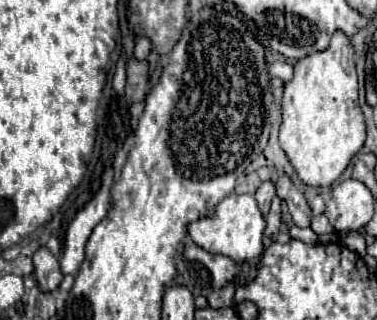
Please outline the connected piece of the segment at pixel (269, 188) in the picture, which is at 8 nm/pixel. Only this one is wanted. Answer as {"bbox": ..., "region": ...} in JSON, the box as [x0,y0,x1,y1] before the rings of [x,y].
{"bbox":[256,180,276,216],"region":[[[268,180],[268,182],[262,182],[262,186],[256,190],[256,200],[258,200],[258,206],[260,206],[260,212],[266,216],[268,210],[270,210],[270,202],[272,198],[276,196],[276,188],[274,184]]]}

